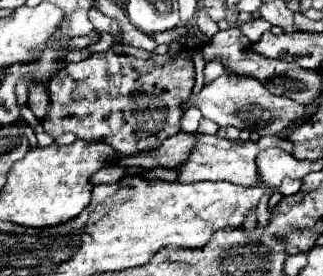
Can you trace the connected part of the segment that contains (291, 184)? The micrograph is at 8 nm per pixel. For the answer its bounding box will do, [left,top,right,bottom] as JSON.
[279,180,303,196]

